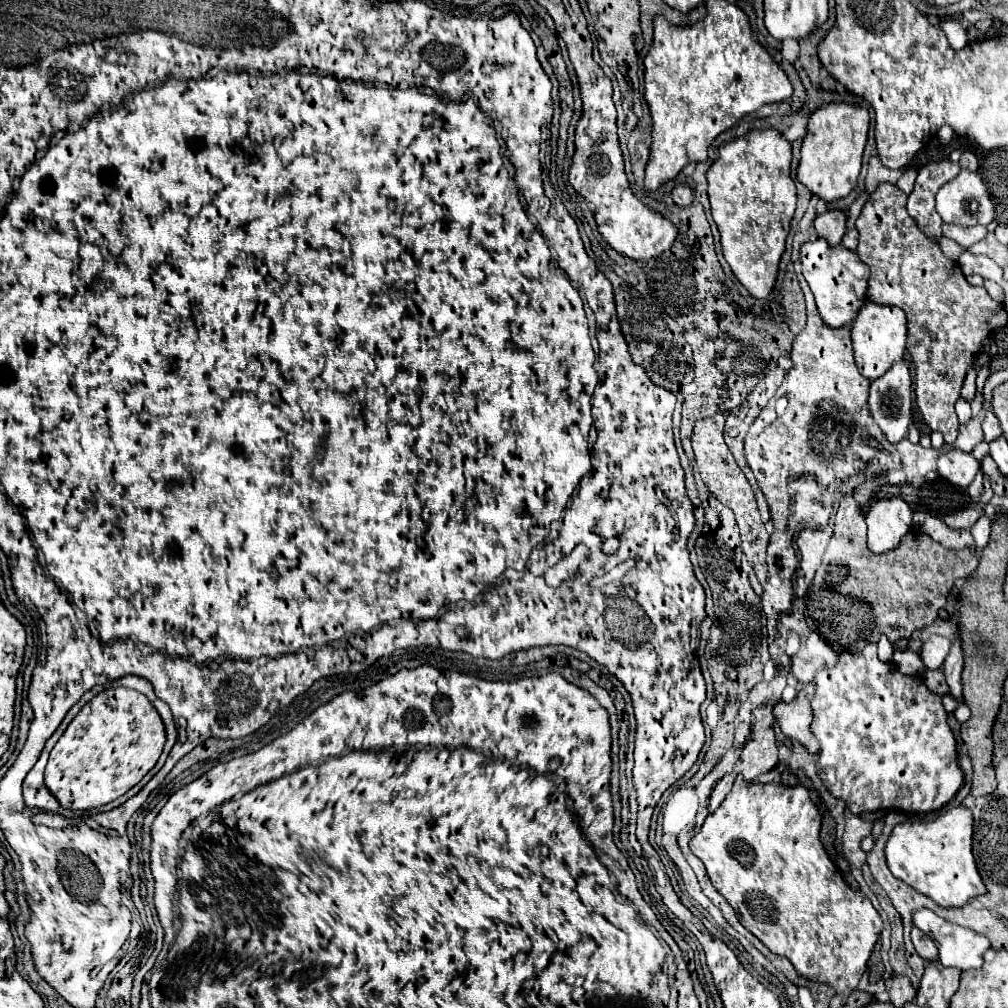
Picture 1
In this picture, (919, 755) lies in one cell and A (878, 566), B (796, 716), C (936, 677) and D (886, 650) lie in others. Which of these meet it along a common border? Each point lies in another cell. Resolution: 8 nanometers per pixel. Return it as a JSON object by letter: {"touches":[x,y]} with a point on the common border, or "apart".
{"A":{"touches":[858,650]},"B":{"touches":[811,719]},"C":{"touches":[929,688]},"D":{"touches":[878,655]}}

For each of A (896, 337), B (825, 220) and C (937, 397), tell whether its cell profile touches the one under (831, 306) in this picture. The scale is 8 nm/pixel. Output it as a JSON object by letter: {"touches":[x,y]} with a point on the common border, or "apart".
{"A":{"touches":[858,312]},"B":{"touches":[828,242]},"C":{"touches":[869,272]}}

